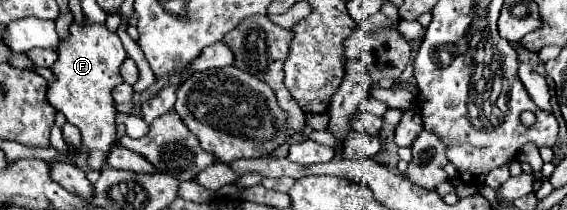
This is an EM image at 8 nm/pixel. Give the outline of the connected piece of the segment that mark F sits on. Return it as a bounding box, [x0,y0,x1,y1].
[46,21,128,169]

